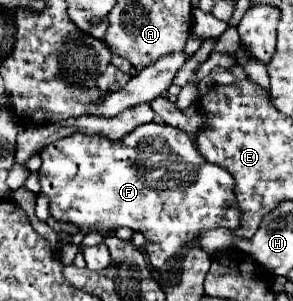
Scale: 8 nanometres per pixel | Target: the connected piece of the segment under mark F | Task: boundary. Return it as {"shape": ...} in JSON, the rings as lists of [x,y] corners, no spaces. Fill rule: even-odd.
{"shape":[[[152,121],[152,123],[146,123],[146,125],[138,127],[138,129],[134,129],[132,133],[122,137],[120,141],[112,141],[112,139],[108,139],[104,135],[92,135],[90,137],[90,135],[84,135],[84,133],[74,133],[70,137],[64,137],[64,139],[54,141],[48,147],[44,147],[40,157],[42,157],[42,167],[40,167],[38,175],[40,175],[42,195],[50,197],[50,201],[52,201],[50,203],[50,215],[54,219],[58,219],[58,221],[76,223],[82,233],[90,233],[90,231],[112,233],[118,227],[130,227],[134,231],[140,231],[146,237],[144,253],[146,253],[148,263],[154,271],[160,273],[160,279],[164,279],[164,281],[168,281],[168,279],[172,279],[176,275],[176,271],[180,269],[180,257],[184,255],[184,249],[190,243],[194,243],[202,231],[208,231],[208,229],[214,229],[214,227],[226,227],[226,229],[238,229],[240,227],[240,207],[236,203],[232,175],[226,169],[222,169],[222,167],[214,167],[212,163],[206,163],[206,159],[202,159],[198,155],[198,147],[194,147],[194,139],[186,131],[180,131],[176,127],[168,127],[164,123],[154,123]]]}

